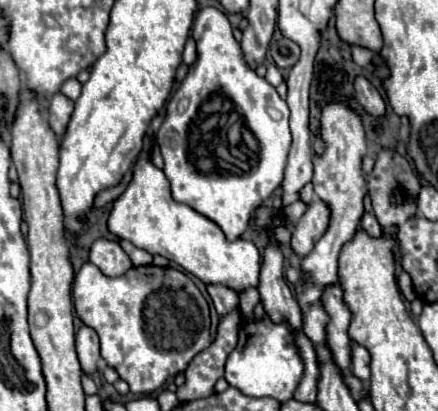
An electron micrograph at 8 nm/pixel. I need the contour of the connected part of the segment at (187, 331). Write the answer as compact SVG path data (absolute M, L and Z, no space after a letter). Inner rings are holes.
M84 263L76 273L72 297L82 323L96 329L100 337L102 359L118 371L134 395L154 393L168 377L182 373L188 363L212 343L206 299L186 273L172 267L142 265L128 269L120 277L106 277L96 265ZM150 295L152 299L162 299L162 331L150 331L154 345L144 333L142 319L142 307Z

